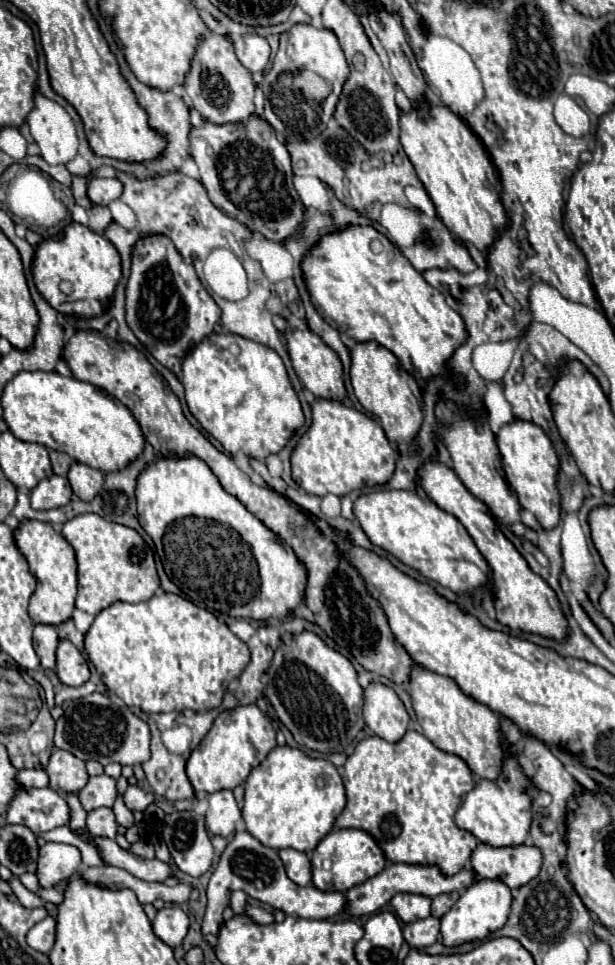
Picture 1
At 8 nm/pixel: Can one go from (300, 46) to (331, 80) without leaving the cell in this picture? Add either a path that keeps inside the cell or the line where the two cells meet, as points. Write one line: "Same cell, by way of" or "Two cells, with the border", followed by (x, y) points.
Same cell, by way of (303, 52), (320, 58)

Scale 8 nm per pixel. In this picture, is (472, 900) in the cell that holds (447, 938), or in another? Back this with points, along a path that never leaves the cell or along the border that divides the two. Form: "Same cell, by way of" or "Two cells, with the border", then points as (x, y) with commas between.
Same cell, by way of (457, 936), (463, 905)

